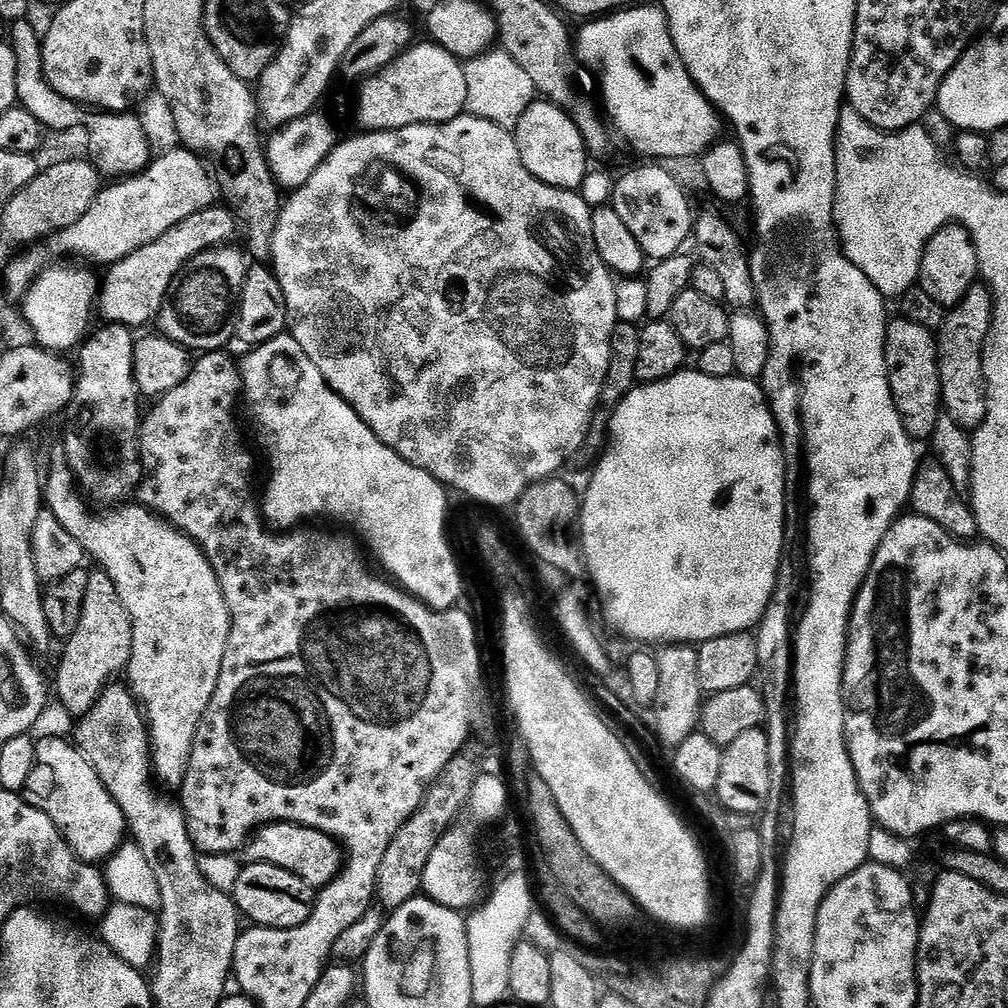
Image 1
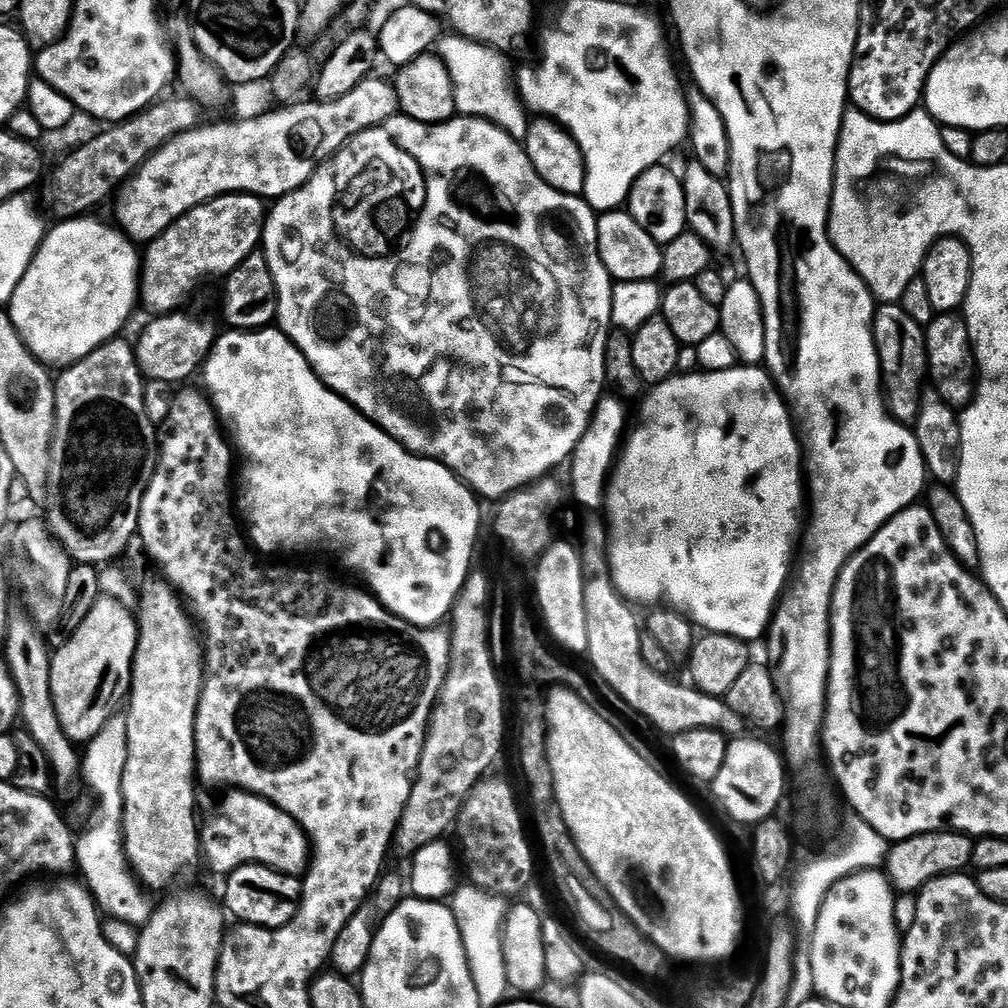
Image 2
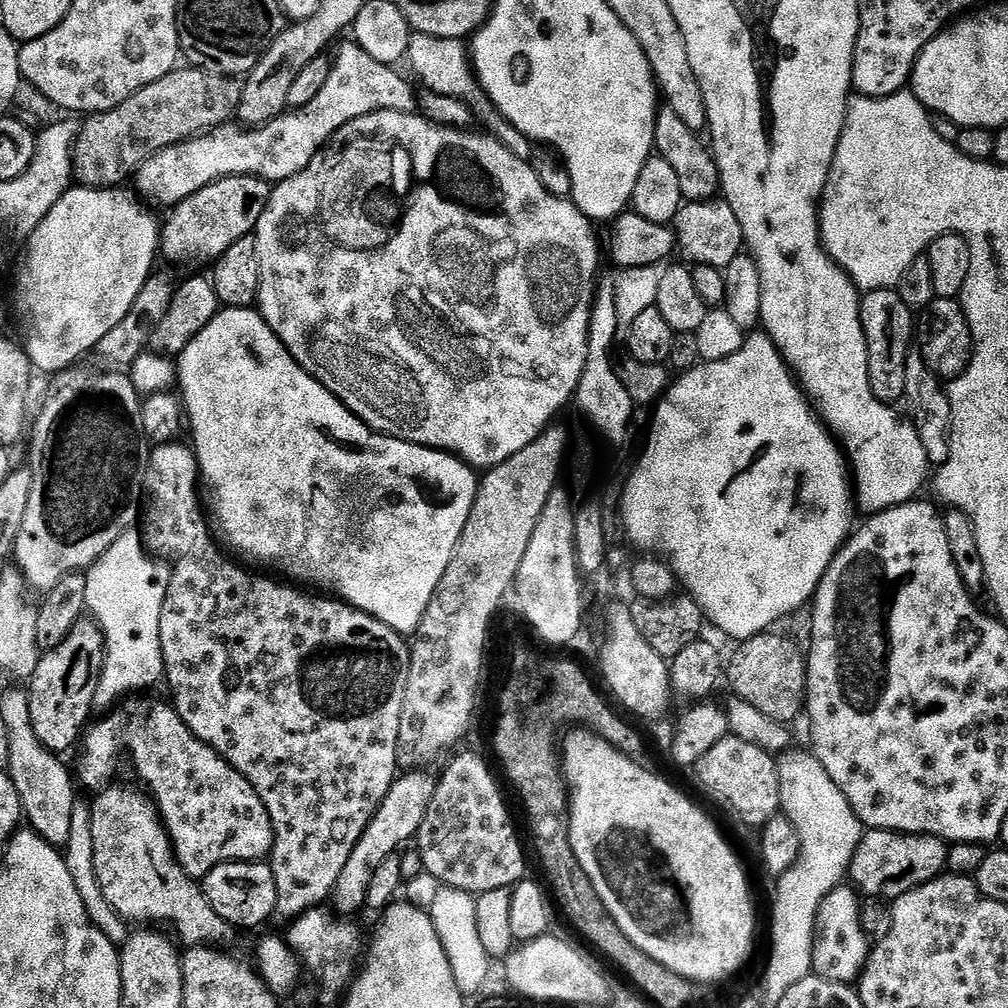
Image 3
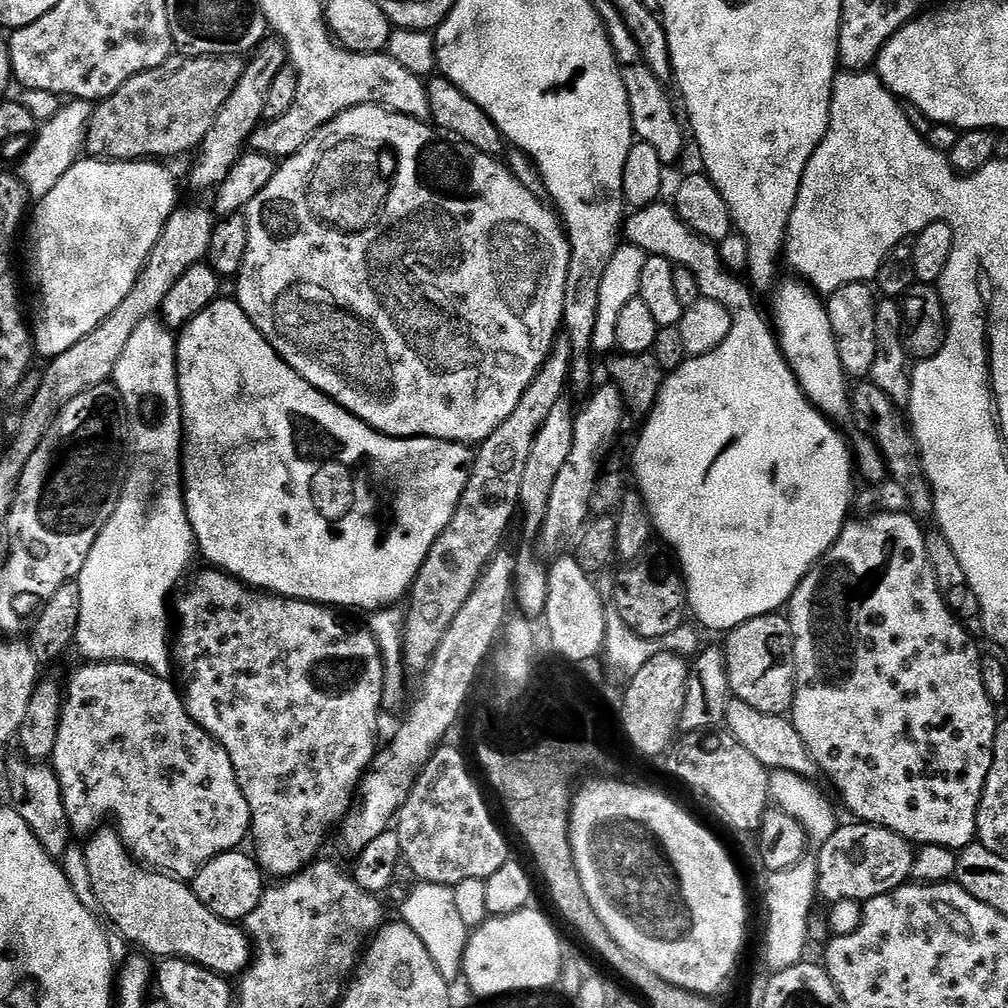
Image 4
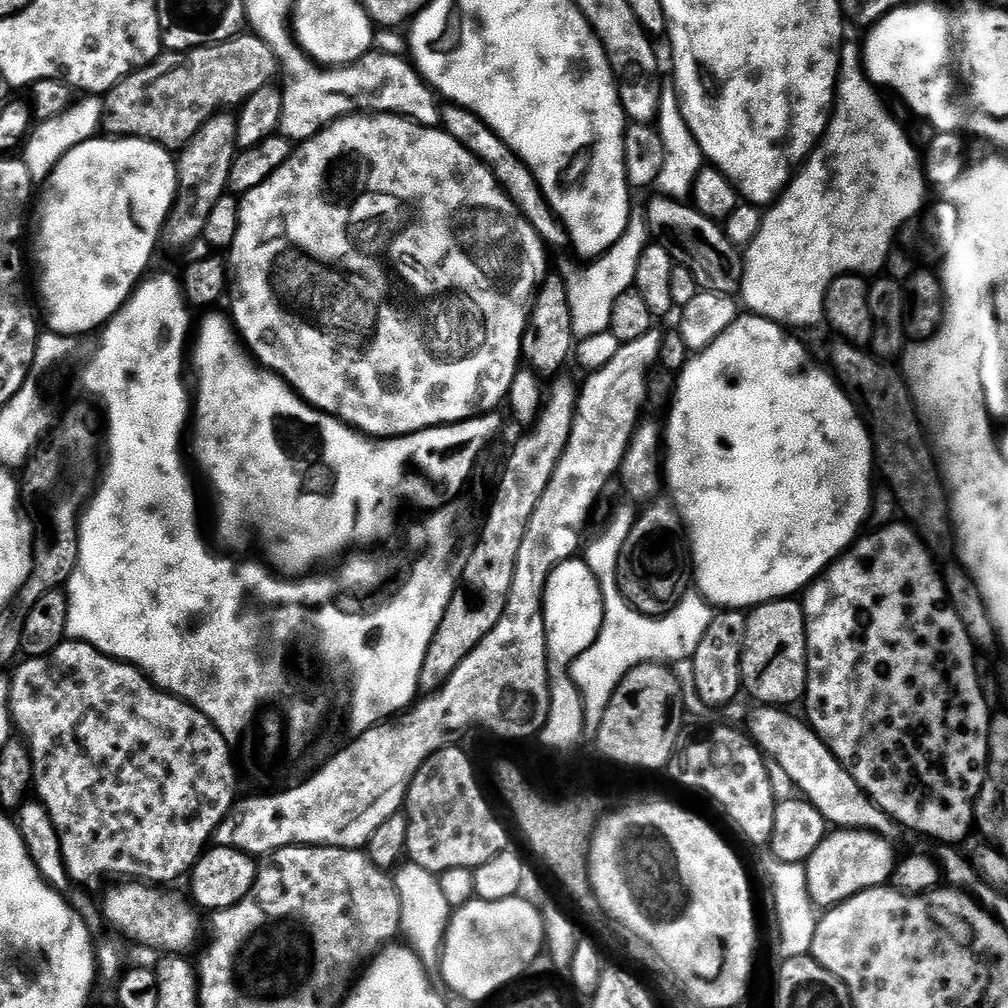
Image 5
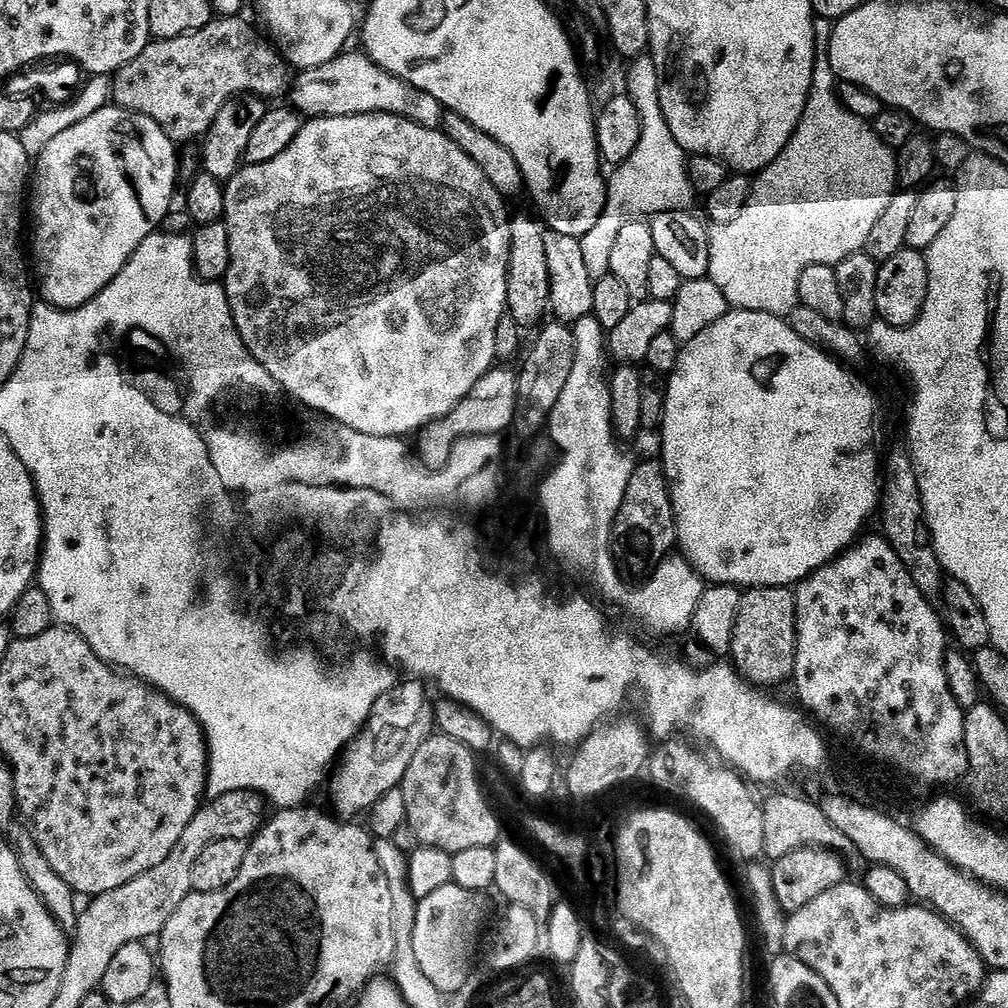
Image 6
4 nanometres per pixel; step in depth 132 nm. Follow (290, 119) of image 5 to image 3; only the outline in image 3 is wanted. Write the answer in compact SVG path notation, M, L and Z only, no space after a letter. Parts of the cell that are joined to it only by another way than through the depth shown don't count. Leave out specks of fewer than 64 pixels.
M357 43L344 45L333 59L330 77L311 99L316 104L316 124L324 132L336 133L354 118L378 111L413 111L416 106L409 84L391 65L382 64L366 53Z

